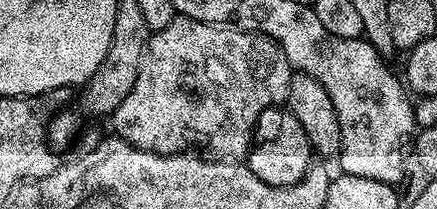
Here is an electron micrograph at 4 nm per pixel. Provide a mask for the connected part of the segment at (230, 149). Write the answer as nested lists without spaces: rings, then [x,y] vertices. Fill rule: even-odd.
[[[176,16],[169,28],[161,28],[154,31],[148,37],[147,50],[143,53],[143,63],[137,72],[137,80],[133,89],[125,100],[117,107],[113,115],[115,121],[114,133],[124,138],[129,144],[133,144],[142,150],[148,150],[154,154],[185,154],[188,152],[202,152],[216,160],[243,160],[246,159],[252,145],[253,135],[256,133],[255,125],[261,116],[261,112],[268,110],[270,106],[279,106],[286,103],[289,84],[293,71],[287,62],[287,57],[282,48],[272,38],[267,38],[258,32],[241,30],[230,24],[216,24],[213,22],[202,22],[196,18],[184,18]]]

